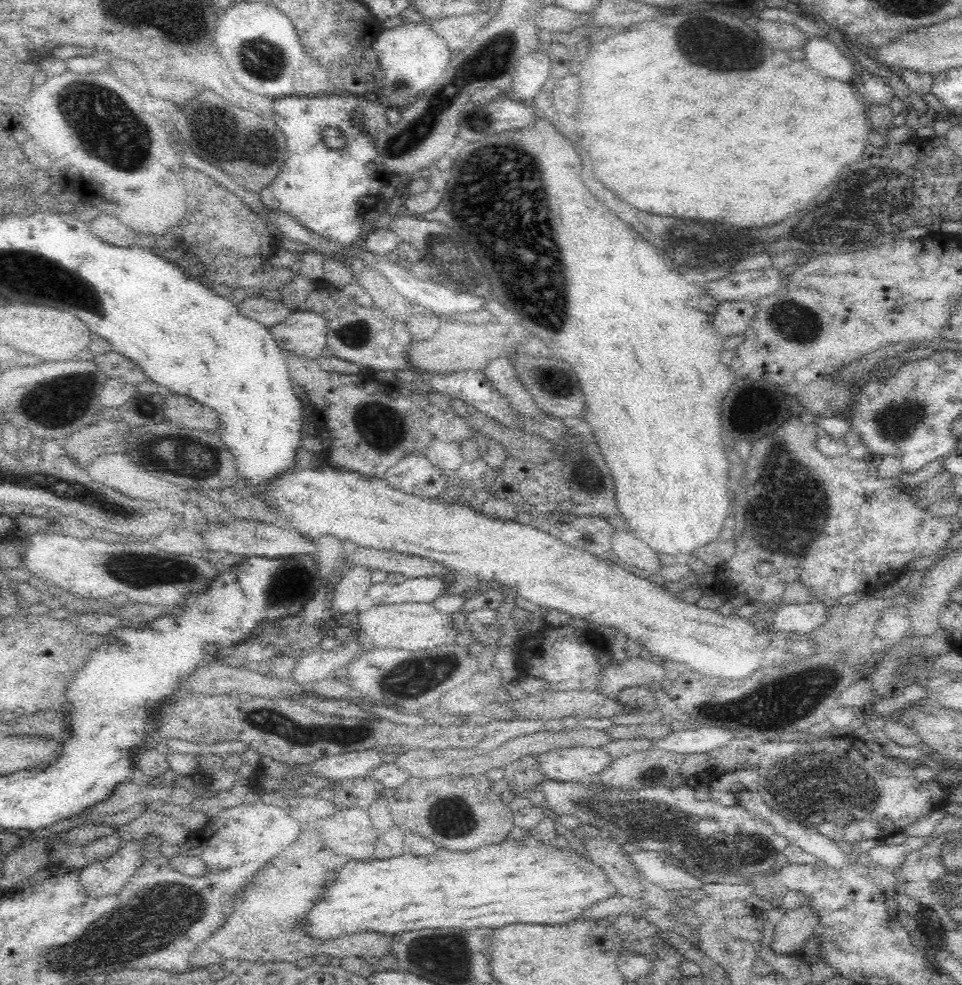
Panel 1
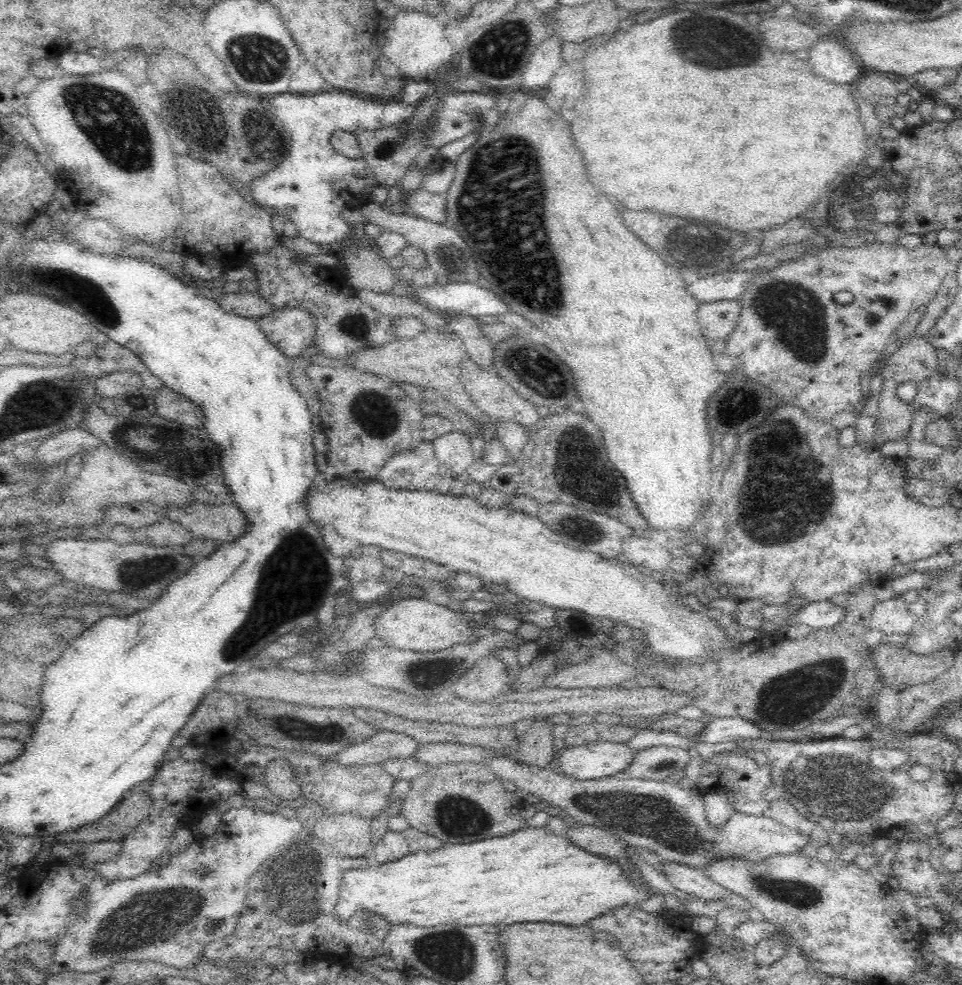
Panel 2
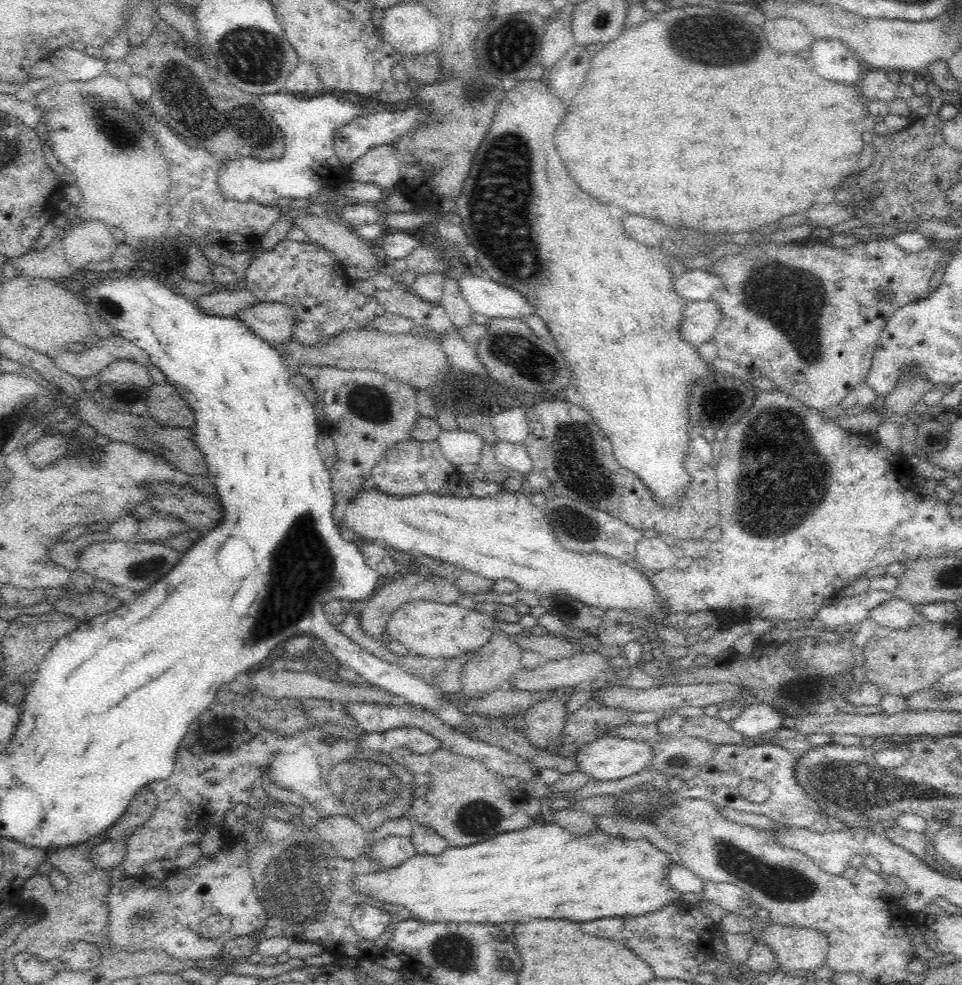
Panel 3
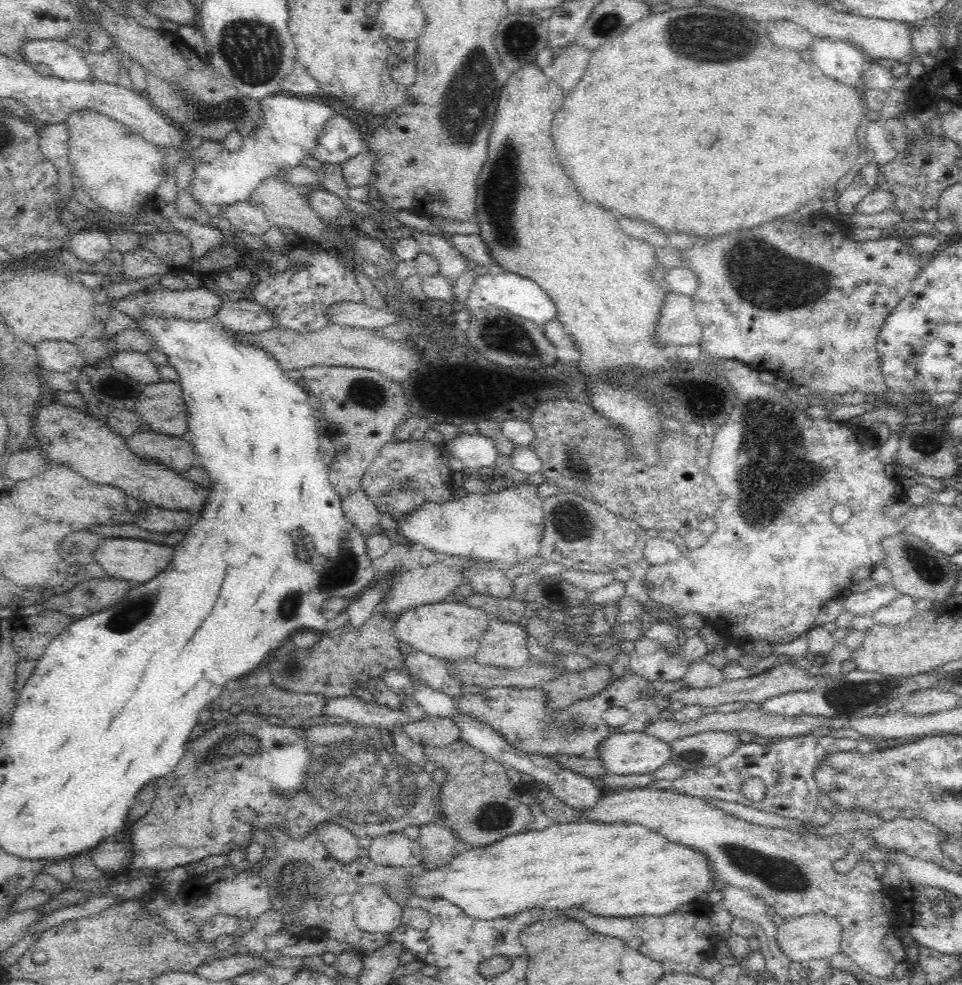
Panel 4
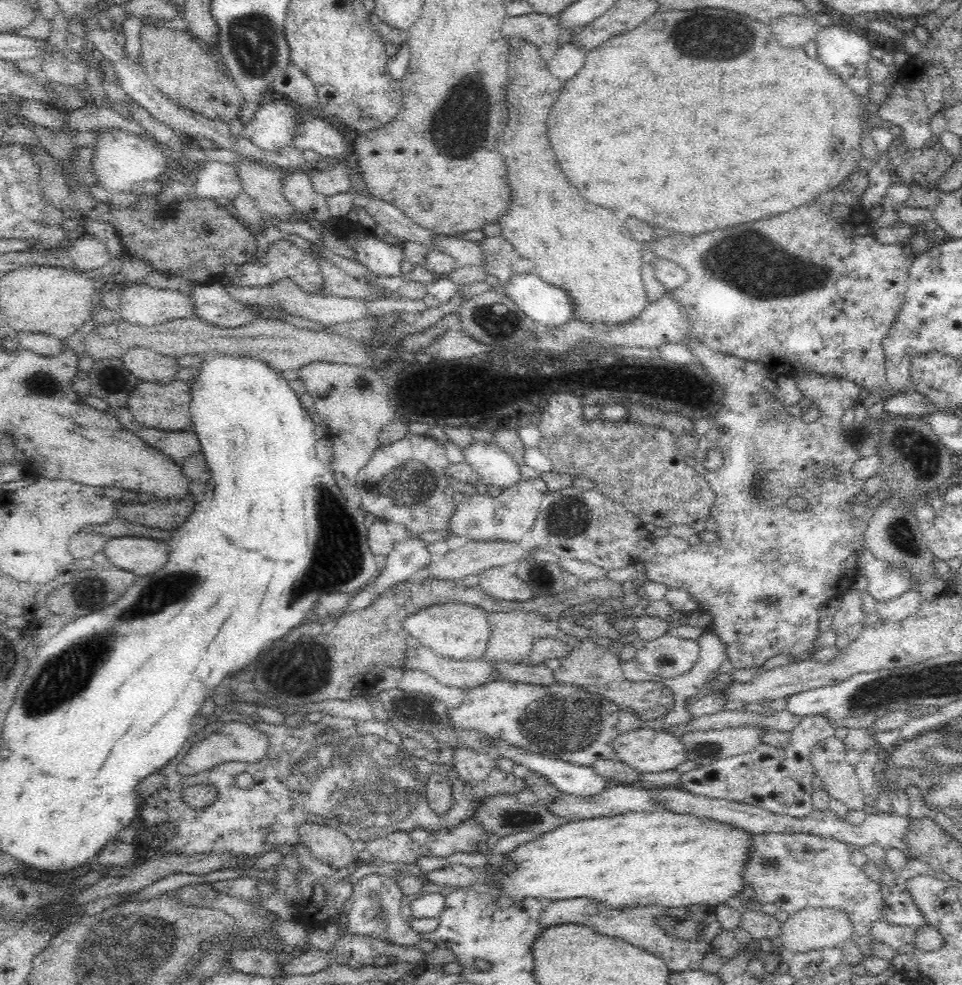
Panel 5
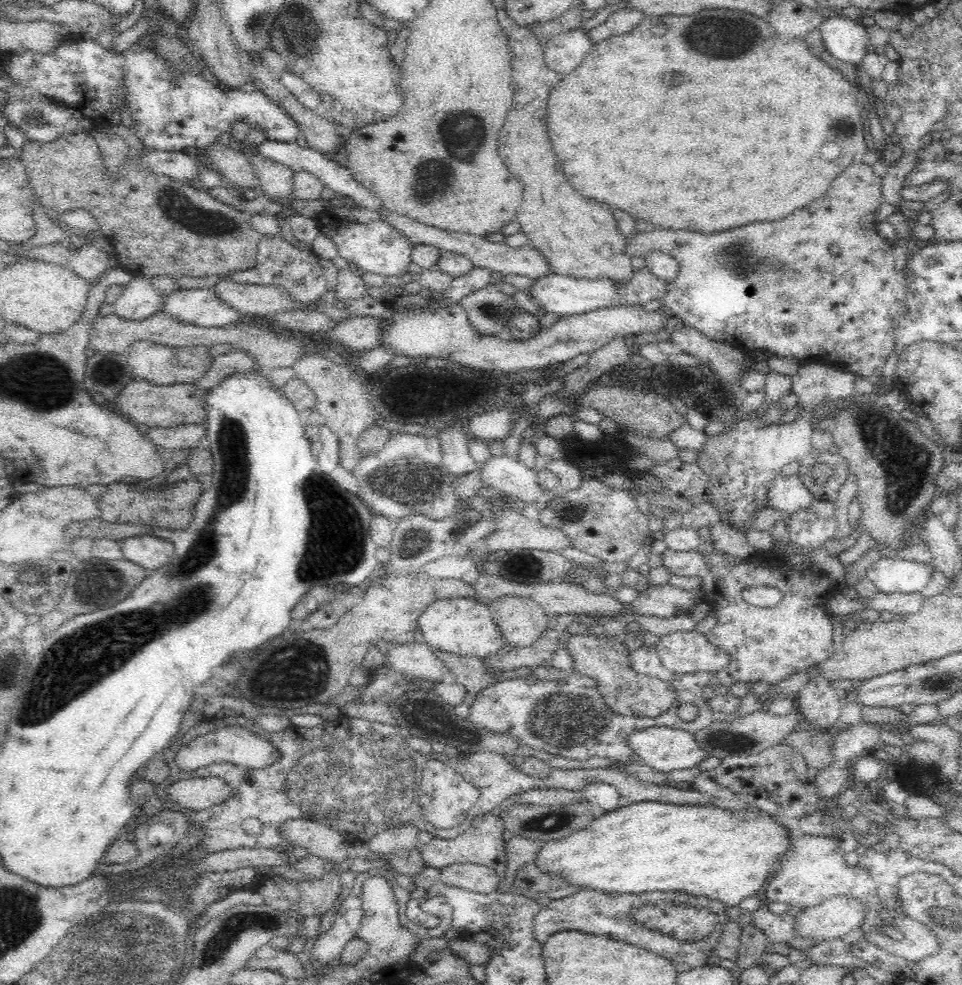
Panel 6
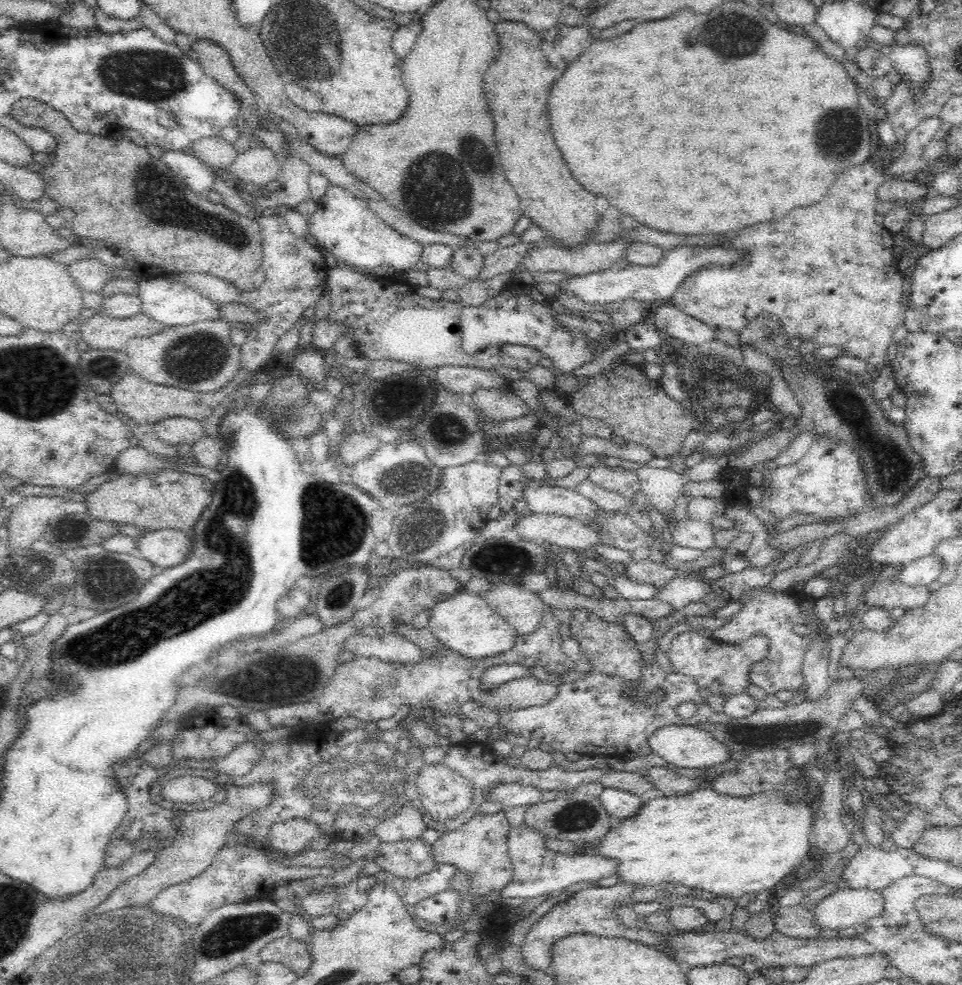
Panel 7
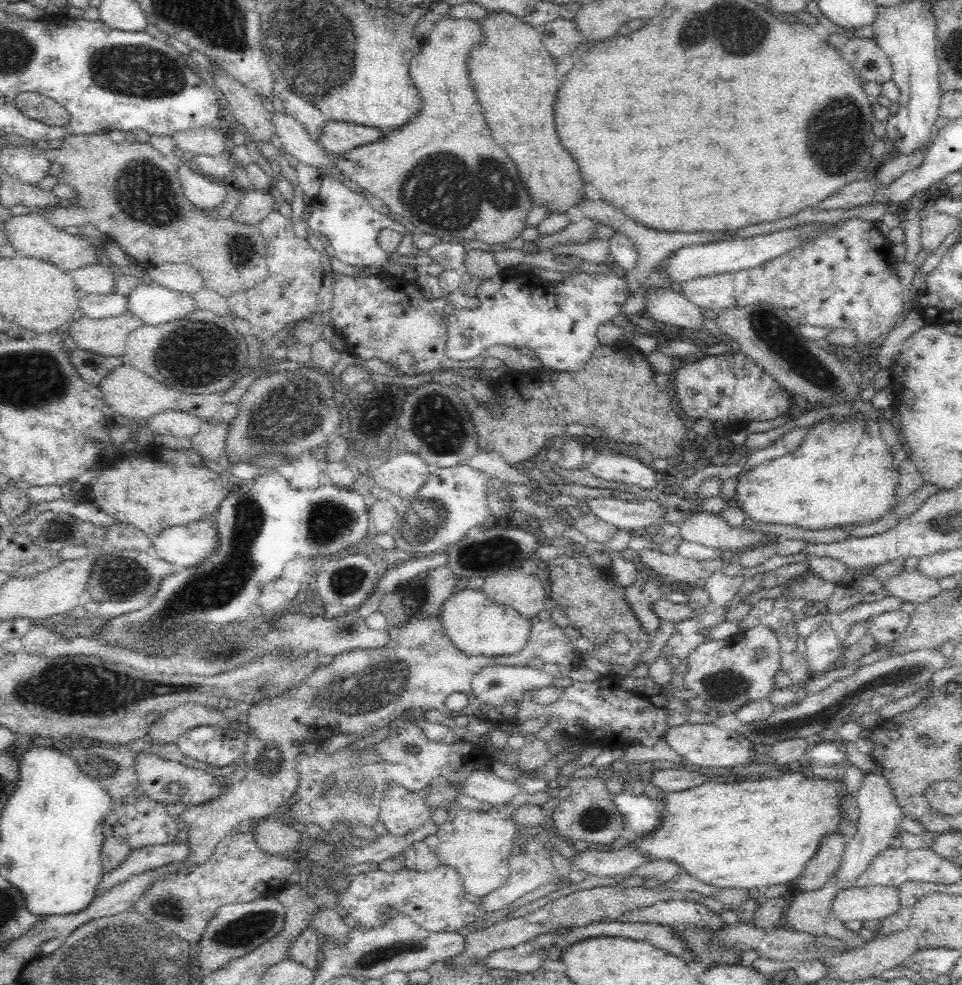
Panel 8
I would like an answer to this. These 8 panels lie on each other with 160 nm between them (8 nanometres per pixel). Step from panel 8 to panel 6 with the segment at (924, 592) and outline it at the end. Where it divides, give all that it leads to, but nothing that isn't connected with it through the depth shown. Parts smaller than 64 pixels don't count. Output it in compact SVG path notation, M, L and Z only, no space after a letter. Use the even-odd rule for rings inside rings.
M878 591L866 604L876 612L891 612L894 616L917 613L925 598L920 591L911 593L883 593Z

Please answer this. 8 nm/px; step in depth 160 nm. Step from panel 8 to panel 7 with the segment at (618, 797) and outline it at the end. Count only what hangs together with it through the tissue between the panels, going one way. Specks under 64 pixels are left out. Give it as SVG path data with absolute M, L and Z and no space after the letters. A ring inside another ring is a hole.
M604 787L599 797L602 807L614 821L634 817L643 804L639 796L612 787Z

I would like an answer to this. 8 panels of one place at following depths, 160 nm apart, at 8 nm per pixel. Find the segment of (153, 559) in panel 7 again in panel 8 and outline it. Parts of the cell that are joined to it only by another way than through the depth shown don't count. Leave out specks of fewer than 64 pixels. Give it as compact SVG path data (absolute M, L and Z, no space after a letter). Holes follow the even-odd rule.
M212 518L166 528L150 539L156 556L176 569L197 569L218 546L218 533Z

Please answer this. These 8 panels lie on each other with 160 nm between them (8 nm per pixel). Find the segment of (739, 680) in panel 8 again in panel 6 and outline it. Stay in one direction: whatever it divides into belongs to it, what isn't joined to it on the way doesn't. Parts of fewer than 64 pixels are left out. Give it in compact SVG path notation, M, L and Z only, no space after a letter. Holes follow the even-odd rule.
M678 631L661 636L654 644L660 663L674 673L691 673L727 668L728 653L708 642L704 634L695 631Z

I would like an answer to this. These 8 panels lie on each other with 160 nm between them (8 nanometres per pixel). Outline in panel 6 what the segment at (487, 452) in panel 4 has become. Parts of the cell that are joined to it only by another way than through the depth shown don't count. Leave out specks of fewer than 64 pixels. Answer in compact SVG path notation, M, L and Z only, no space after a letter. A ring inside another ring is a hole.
M505 453L492 455L485 462L477 464L477 470L484 486L528 505L536 504L539 509L555 498L556 492L545 492L536 483L537 469L528 468L520 460L514 460Z

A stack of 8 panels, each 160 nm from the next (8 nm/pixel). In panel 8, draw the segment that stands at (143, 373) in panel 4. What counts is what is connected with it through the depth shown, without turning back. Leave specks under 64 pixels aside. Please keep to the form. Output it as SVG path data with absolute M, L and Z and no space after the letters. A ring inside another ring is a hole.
M196 309L187 317L165 322L158 326L142 325L133 330L125 346L124 358L134 368L158 382L188 394L214 394L224 392L242 377L248 369L246 340L234 327L231 317L221 317L209 310Z

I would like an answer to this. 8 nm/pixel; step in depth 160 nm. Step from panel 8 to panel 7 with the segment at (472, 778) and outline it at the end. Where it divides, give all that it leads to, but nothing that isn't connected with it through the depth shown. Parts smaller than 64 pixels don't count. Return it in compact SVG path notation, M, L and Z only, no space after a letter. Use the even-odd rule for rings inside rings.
M502 783L492 787L487 796L505 806L506 809L515 806L530 806L542 802L542 790L534 786L518 783Z

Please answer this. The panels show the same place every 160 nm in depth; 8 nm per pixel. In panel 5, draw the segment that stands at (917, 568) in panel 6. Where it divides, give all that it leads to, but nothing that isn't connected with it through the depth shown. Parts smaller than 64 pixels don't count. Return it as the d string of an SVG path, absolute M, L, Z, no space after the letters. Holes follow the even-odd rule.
M868 549L859 554L857 565L858 574L868 578L866 591L876 602L896 598L913 589L906 571L898 569L896 565L888 565Z

